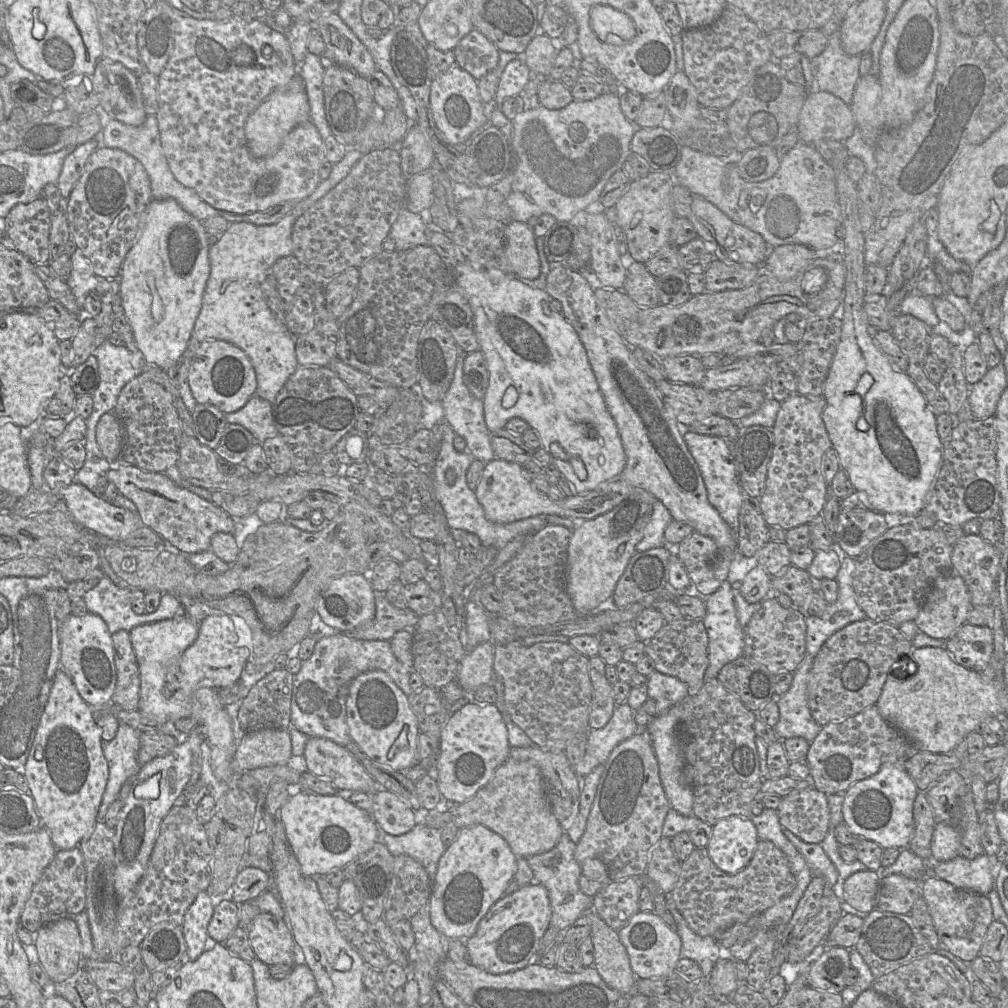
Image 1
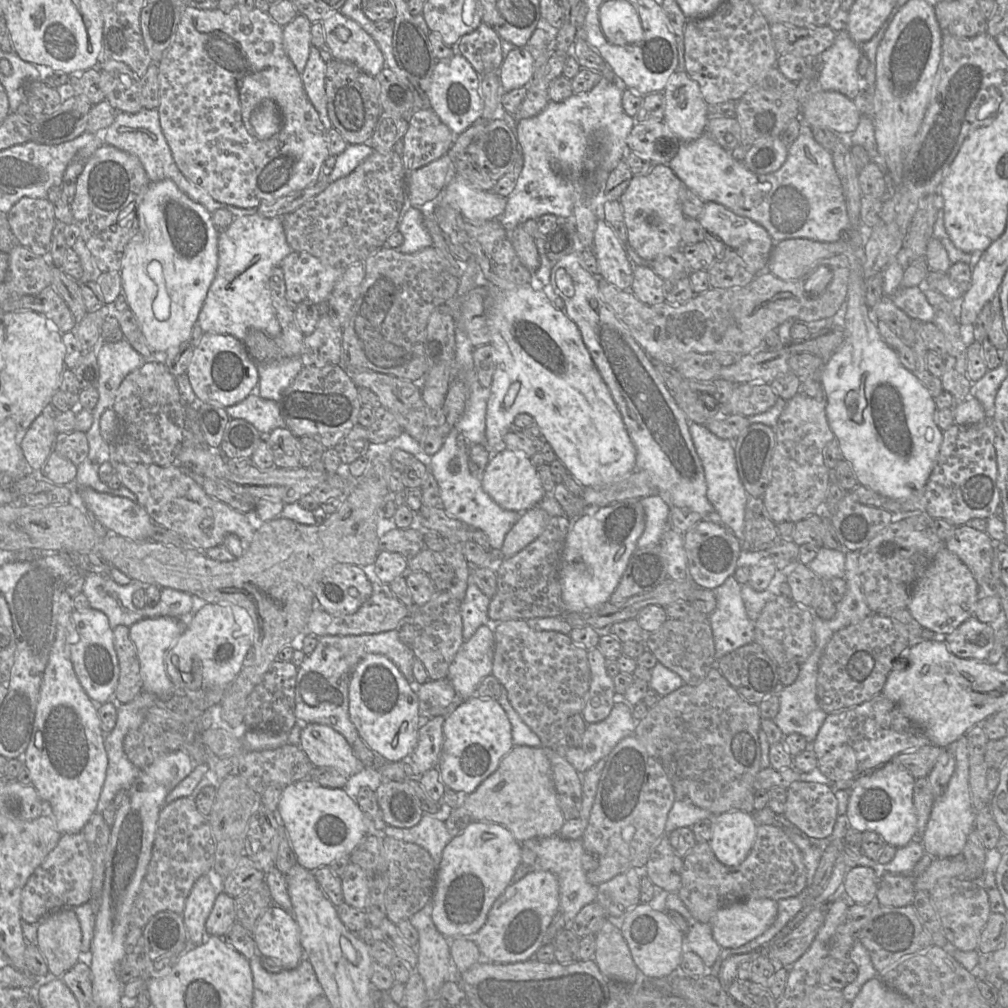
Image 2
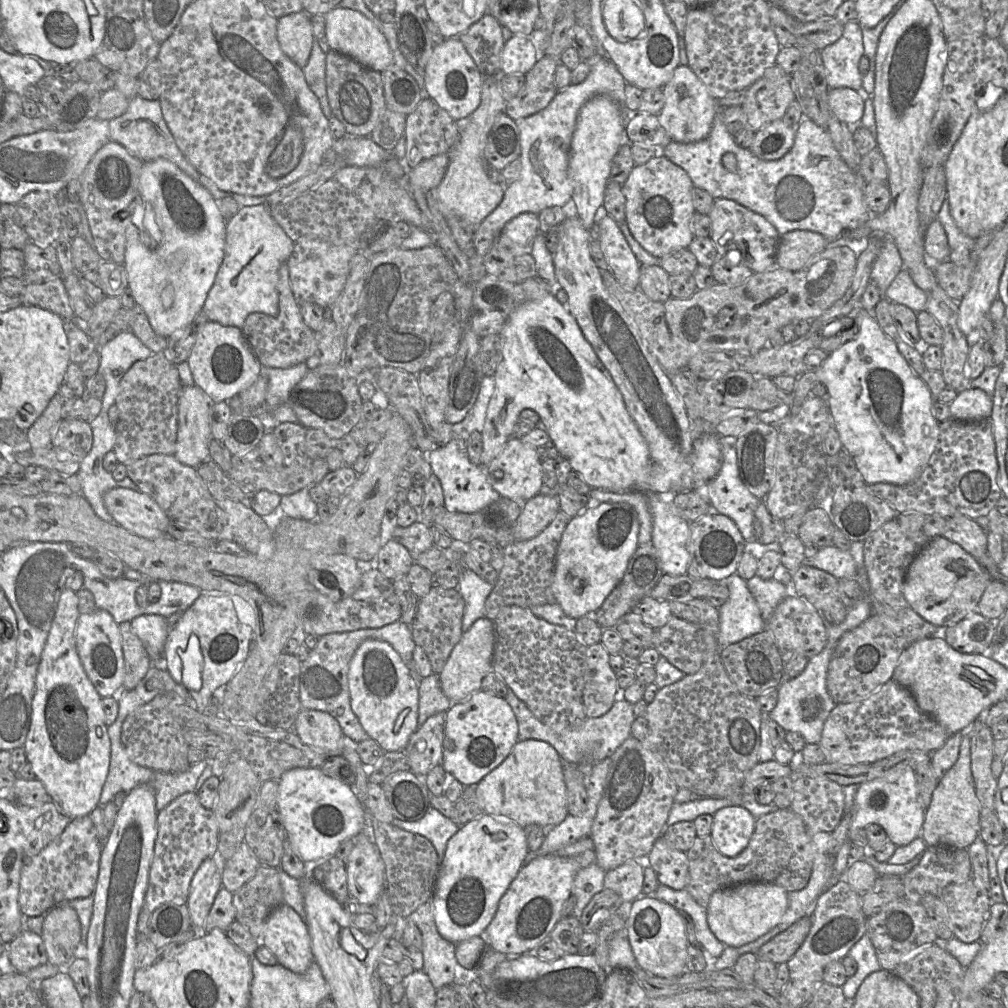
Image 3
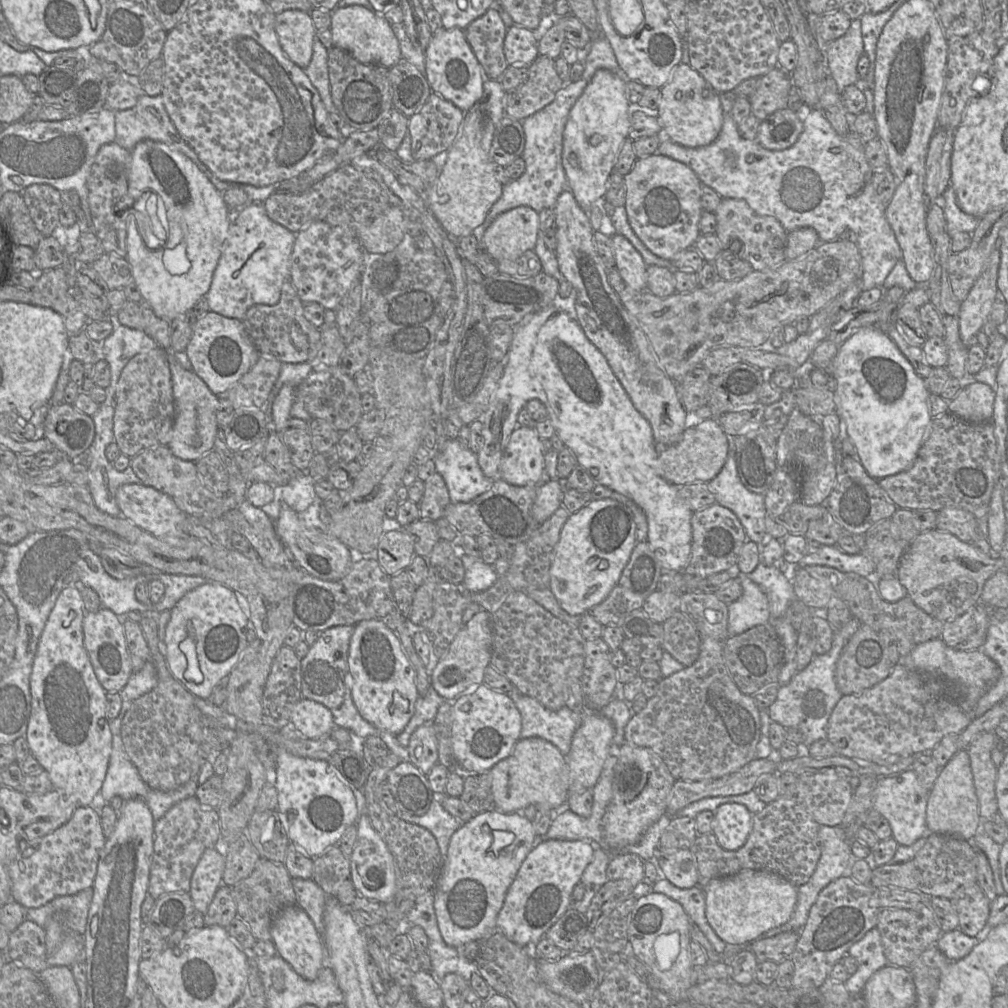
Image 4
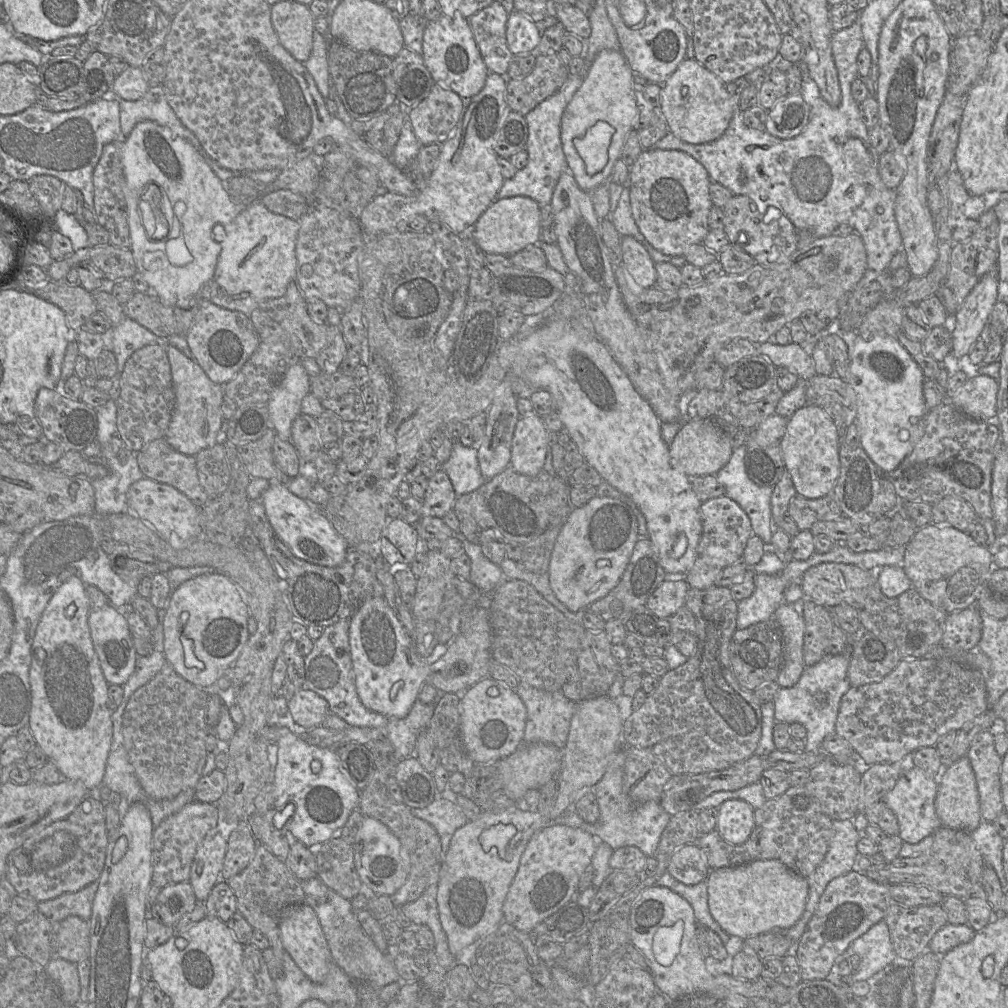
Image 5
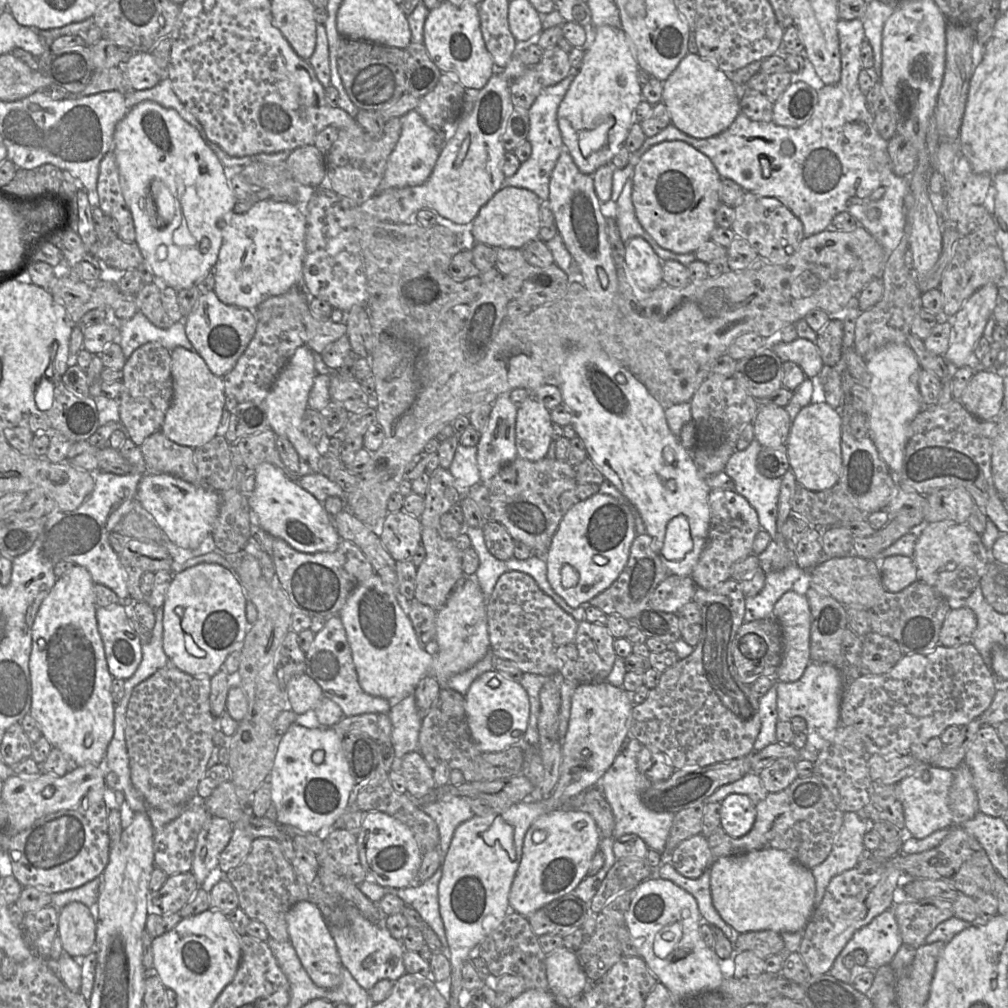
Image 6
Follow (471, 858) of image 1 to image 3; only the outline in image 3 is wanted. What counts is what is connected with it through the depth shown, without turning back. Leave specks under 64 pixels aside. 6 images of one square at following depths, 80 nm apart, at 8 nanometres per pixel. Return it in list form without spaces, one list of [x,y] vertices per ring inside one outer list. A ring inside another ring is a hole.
[[[483,812],[459,827],[446,845],[432,899],[439,934],[454,944],[482,936],[528,852],[524,827],[506,816]]]

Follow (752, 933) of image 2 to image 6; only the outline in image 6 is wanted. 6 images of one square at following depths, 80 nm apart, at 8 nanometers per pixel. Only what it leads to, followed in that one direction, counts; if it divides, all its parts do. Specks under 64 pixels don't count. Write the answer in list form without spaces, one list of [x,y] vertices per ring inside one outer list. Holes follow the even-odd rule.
[[[768,848],[714,859],[710,888],[715,909],[738,933],[801,931],[814,912],[816,884],[812,871],[783,850]]]

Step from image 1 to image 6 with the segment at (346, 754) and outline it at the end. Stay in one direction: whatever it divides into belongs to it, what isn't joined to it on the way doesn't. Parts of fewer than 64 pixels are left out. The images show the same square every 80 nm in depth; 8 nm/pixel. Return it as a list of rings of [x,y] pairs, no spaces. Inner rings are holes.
[[[306,673],[294,676],[286,692],[291,710],[297,715],[314,710],[324,696],[320,686]]]

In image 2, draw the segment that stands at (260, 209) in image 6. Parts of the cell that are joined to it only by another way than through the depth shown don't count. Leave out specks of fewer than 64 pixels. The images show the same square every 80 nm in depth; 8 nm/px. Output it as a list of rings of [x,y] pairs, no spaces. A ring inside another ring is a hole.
[[[258,213],[234,218],[224,231],[219,232],[216,275],[208,289],[197,319],[202,332],[228,334],[242,342],[249,329],[260,330],[271,337],[277,336],[280,326],[271,301],[269,278],[273,269],[279,266],[291,251],[286,240],[282,218],[267,218]]]

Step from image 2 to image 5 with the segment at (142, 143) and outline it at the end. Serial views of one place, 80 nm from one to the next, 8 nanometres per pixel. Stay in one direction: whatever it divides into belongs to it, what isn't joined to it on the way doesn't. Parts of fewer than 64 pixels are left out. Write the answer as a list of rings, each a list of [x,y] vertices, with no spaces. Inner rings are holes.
[[[162,86],[149,88],[138,100],[120,101],[121,136],[124,140],[141,121],[153,121],[191,143],[204,157],[207,155],[196,136],[177,118],[170,107]]]

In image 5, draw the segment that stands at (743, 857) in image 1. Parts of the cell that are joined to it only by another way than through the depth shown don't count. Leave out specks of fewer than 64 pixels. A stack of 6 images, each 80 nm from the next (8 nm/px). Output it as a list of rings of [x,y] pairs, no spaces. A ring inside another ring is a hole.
[[[728,799],[719,806],[716,830],[733,845],[743,844],[754,827],[754,809],[745,801]]]

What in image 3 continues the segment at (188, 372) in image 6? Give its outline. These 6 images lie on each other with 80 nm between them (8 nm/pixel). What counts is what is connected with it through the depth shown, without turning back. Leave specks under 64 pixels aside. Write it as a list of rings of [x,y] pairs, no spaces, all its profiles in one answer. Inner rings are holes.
[[[197,385],[182,386],[178,398],[178,430],[174,456],[182,464],[197,467],[211,459],[209,412],[211,398]]]

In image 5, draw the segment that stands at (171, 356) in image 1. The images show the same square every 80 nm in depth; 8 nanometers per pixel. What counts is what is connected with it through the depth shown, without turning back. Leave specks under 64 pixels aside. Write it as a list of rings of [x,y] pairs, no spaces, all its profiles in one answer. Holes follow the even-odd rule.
[[[141,121],[131,131],[131,133],[123,140],[122,144],[122,169],[123,169],[123,191],[128,208],[128,223],[130,231],[131,246],[137,272],[141,274],[145,282],[151,289],[151,292],[157,299],[164,305],[174,308],[176,304],[182,300],[193,298],[200,288],[212,280],[215,268],[217,265],[218,257],[221,252],[222,243],[224,242],[227,234],[230,232],[230,225],[235,219],[237,214],[241,211],[241,207],[235,202],[224,187],[221,181],[213,172],[211,167],[207,164],[204,157],[196,150],[196,148],[184,138],[172,132],[168,127],[157,124],[153,121]],[[157,186],[161,190],[161,199],[166,207],[166,219],[168,222],[168,235],[163,240],[154,240],[150,238],[151,229],[155,226],[156,220],[152,213],[149,204],[141,201],[141,196],[148,189],[153,189]]]

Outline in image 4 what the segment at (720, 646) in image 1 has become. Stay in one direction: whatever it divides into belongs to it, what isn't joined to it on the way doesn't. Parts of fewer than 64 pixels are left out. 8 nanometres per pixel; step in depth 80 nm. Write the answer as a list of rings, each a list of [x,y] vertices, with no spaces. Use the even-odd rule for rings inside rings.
[[[738,573],[743,593],[736,601],[728,604],[728,636],[739,635],[750,628],[771,621],[766,594],[748,575]]]

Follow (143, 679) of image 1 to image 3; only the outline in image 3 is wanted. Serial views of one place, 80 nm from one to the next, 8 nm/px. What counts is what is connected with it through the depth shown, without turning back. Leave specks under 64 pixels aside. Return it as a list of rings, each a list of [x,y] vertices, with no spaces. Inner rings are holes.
[[[156,614],[140,615],[131,621],[131,627],[144,644],[152,663],[158,663],[170,630],[167,619]]]

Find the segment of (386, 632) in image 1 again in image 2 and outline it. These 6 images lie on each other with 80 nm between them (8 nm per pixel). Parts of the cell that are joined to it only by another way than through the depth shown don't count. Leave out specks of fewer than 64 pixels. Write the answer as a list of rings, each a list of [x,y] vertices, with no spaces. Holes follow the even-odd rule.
[[[377,580],[372,581],[372,593],[369,599],[354,614],[334,616],[316,606],[308,618],[305,632],[320,636],[352,636],[364,634],[379,634],[392,631],[408,619],[409,610],[393,594],[388,584]]]

